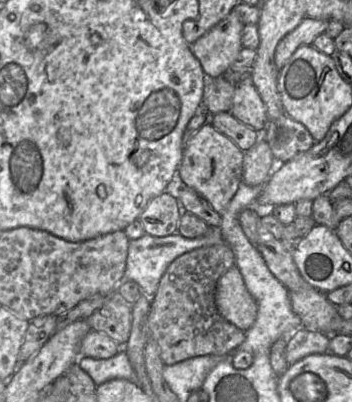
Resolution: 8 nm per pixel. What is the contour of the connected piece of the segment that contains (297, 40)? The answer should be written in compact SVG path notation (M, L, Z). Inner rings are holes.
M305 17L301 23L278 43L275 50L275 64L280 70L291 55L301 45L312 45L313 40L324 33L327 20Z

